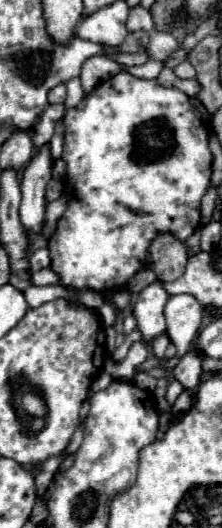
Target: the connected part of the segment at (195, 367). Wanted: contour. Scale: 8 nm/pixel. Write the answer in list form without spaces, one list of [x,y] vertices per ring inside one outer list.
[[[198,350],[186,352],[176,364],[172,374],[184,388],[196,388],[200,384],[200,374],[202,374],[202,354]]]

